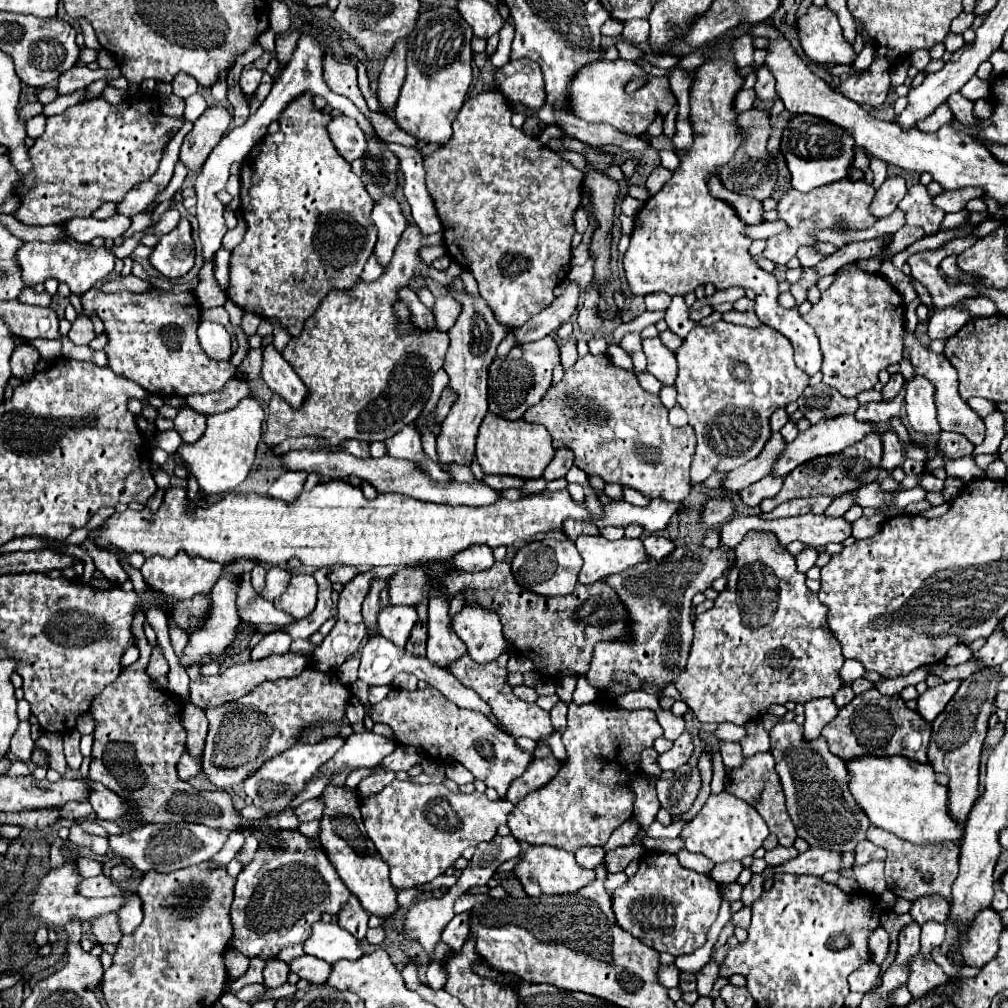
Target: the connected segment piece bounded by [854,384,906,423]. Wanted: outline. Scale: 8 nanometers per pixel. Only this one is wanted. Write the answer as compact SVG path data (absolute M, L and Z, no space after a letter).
M905 384L902 390L892 401L882 403L866 403L860 405L860 409L856 411L856 419L862 423L890 423L892 417L900 417L905 399Z

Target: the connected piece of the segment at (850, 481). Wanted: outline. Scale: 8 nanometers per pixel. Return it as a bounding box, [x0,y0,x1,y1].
[760,433,882,511]

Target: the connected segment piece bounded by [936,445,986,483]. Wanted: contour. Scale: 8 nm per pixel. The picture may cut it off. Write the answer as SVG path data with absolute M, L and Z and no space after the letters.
M936 445L936 454L945 460L944 469L947 476L954 476L962 479L965 483L974 481L976 479L984 478L986 473L979 469L973 462L972 456L965 456L963 458L951 459L945 456L938 445Z

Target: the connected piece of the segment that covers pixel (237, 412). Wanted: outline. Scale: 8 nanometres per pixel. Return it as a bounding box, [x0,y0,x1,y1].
[178,397,264,495]

